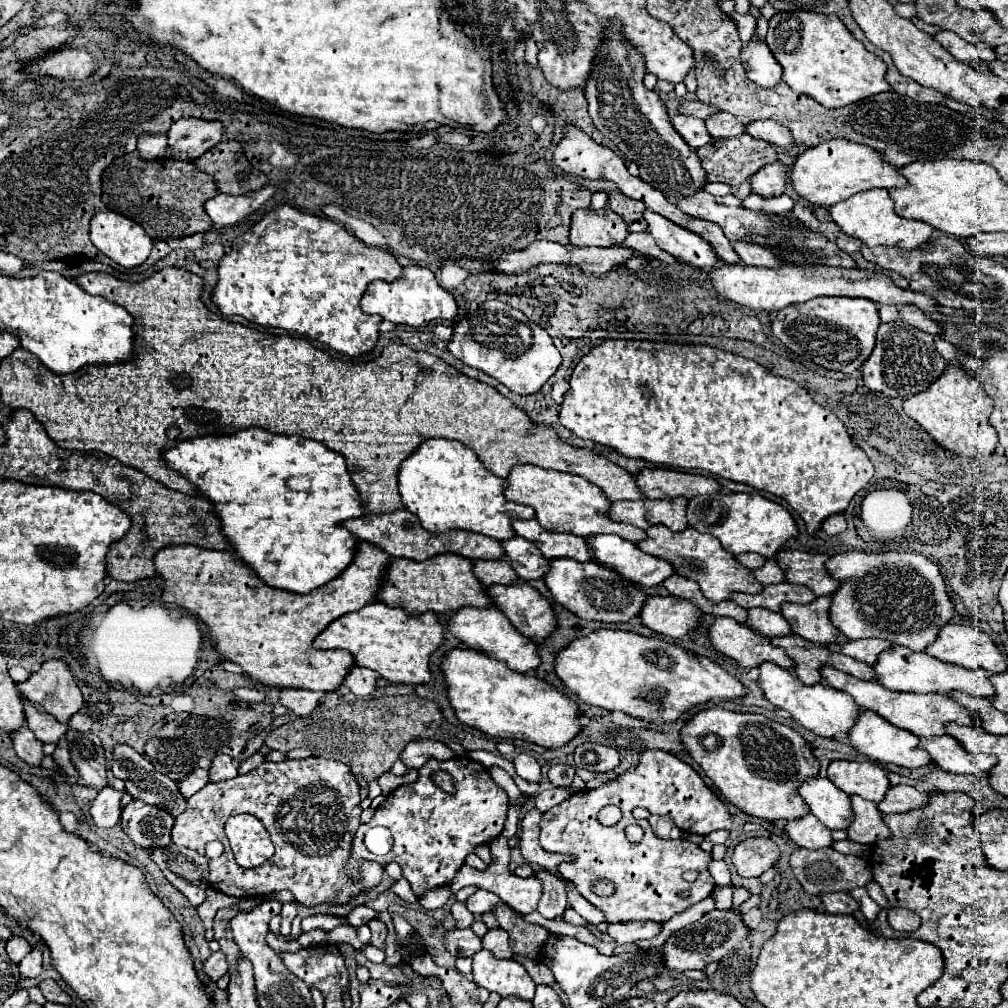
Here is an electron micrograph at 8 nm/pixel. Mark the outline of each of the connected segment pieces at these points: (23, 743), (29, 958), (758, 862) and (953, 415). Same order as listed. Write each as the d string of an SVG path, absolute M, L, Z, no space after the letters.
M22 725L20 729L16 729L14 733L10 733L10 739L14 743L14 751L16 755L26 761L28 765L40 765L44 753L42 753L42 743L34 739L34 733L30 733L30 729L26 729L26 725Z
M32 949L22 961L20 961L20 975L22 977L38 977L42 971L42 951Z
M754 837L736 845L732 853L732 865L740 877L760 877L764 871L774 867L780 849L772 839Z
M948 365L942 377L938 377L930 389L924 389L922 393L916 393L904 401L904 413L920 423L938 445L966 457L992 455L998 443L996 429L988 423L992 407L994 401L984 393L980 381L960 365Z

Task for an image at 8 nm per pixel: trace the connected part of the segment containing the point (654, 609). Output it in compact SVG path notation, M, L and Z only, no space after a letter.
M648 597L642 609L642 623L656 633L682 639L684 635L698 629L702 611L686 599L678 597Z

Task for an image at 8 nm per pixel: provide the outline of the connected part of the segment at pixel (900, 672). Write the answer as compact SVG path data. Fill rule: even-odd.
M890 647L882 657L878 657L878 663L874 665L874 671L878 675L878 681L892 689L892 691L912 691L912 693L950 693L950 691L964 691L974 697L994 697L994 687L990 683L990 671L986 669L966 669L960 665L942 663L936 657L930 657L926 653L914 653L906 647Z

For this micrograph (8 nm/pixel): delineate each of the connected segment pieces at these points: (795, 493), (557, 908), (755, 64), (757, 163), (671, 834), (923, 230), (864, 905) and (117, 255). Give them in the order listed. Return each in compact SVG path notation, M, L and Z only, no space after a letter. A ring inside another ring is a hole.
M614 339L604 341L602 345L594 347L588 355L584 355L574 367L570 375L570 389L566 391L564 401L560 405L560 423L568 427L570 431L574 431L578 437L612 447L626 457L644 459L644 461L660 463L660 465L674 465L682 469L704 469L718 477L746 483L754 489L762 489L776 497L782 497L804 519L810 535L818 531L818 527L822 525L826 517L834 513L842 513L848 507L850 499L864 485L868 485L874 475L874 467L870 459L856 443L852 443L844 423L830 409L824 409L816 401L812 401L810 393L804 387L800 387L792 379L784 379L784 377L768 373L762 365L758 365L752 359L744 359L744 357L738 357L738 355L732 355L732 353L726 353L726 351L720 351L708 345L674 345L674 343L656 343L656 341L614 341Z
M540 871L540 873L538 873L538 879L540 879L542 885L544 885L544 895L542 895L542 899L540 899L538 913L540 913L542 917L546 917L546 919L554 919L556 915L564 913L564 909L568 907L564 883L558 881L556 877L552 877L552 875L546 873L546 871Z
M752 39L742 45L742 65L748 79L762 87L774 87L782 79L782 67L770 53L764 39Z
M738 135L738 137L728 137L728 139L710 139L706 145L696 149L702 169L706 171L706 179L708 181L718 181L718 183L728 183L732 187L742 185L744 181L748 181L758 169L762 169L764 165L772 163L778 159L776 149L762 141L756 139L752 135Z
M660 815L658 817L650 817L648 823L654 829L654 833L658 837L662 837L662 839L682 839L682 835L684 835L672 821L668 821L668 819L660 817Z
M870 189L870 191L856 193L854 197L840 201L838 205L832 205L828 211L832 221L840 227L844 235L860 239L866 247L882 245L882 247L898 247L898 249L910 251L924 245L934 231L932 225L926 225L920 221L906 221L898 217L894 213L894 203L890 201L890 195L886 189Z
M854 889L854 891L850 891L850 895L856 897L856 901L860 901L860 911L864 913L864 917L868 921L874 921L874 917L878 915L878 909L880 907L878 907L876 901L870 899L870 895L866 893L866 889Z
M110 211L96 213L90 221L90 241L102 255L126 269L142 265L152 251L152 239L136 221Z

